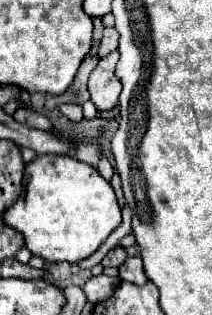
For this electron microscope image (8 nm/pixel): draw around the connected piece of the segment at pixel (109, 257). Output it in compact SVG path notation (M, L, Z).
M117 245L117 247L113 247L113 249L103 257L101 265L103 265L103 267L119 267L125 259L127 259L127 251L125 251L121 245Z

